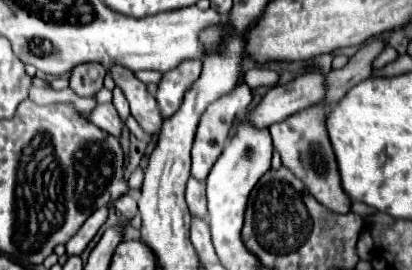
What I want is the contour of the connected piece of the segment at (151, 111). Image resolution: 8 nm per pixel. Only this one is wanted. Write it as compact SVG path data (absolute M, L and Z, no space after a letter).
M110 65L108 73L112 75L116 87L122 89L124 97L130 103L132 117L140 123L140 127L152 135L160 131L162 117L158 113L156 99L146 91L146 85L136 79L136 75L130 69L124 69L122 65Z

